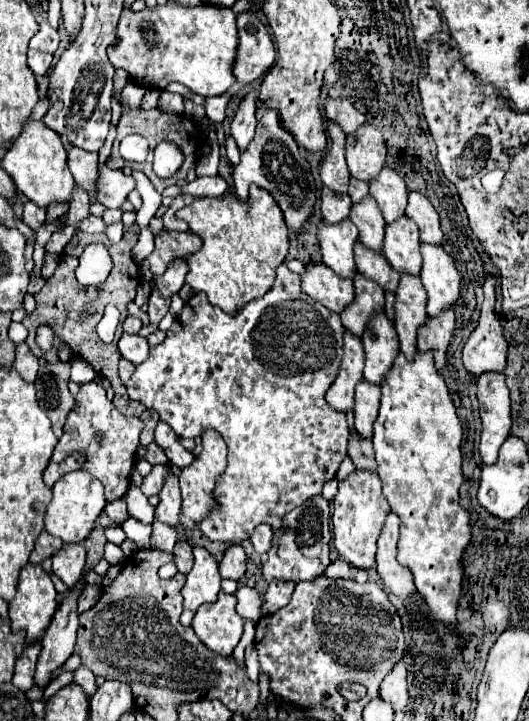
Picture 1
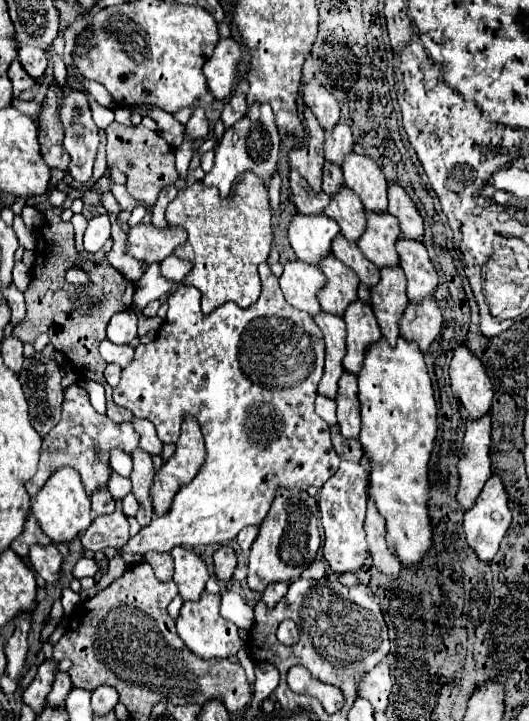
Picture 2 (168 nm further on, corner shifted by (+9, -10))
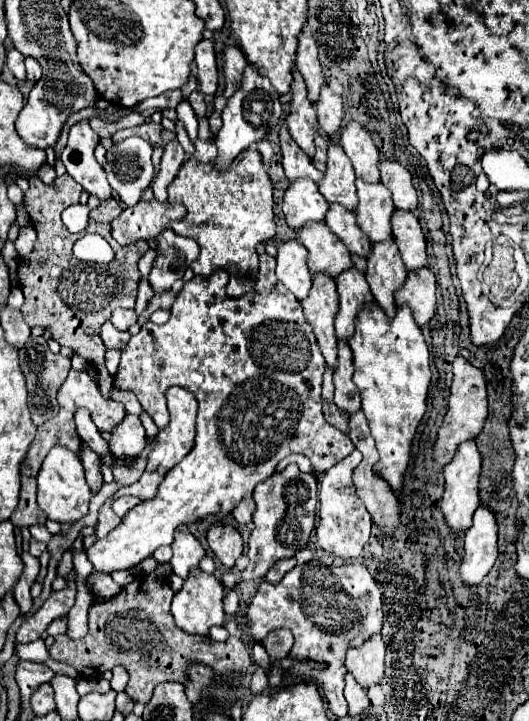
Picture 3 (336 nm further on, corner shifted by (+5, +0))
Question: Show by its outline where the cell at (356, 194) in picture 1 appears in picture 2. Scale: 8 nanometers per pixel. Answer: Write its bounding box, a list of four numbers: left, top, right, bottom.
[323,161,343,195]

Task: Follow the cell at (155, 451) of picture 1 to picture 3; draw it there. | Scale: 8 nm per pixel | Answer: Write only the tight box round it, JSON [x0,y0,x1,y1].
[109,415,147,467]

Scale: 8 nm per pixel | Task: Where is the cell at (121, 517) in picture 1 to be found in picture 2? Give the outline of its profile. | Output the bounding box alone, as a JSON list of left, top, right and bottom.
[91,487,115,515]

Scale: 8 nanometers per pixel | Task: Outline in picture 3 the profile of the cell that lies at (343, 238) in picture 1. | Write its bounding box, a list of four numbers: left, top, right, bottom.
[283,179,329,233]

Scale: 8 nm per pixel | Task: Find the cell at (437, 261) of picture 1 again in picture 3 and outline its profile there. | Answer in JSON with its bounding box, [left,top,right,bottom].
[391,211,429,271]

